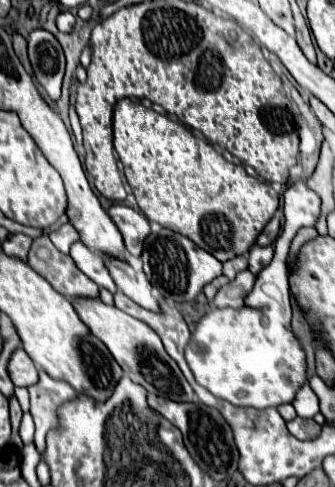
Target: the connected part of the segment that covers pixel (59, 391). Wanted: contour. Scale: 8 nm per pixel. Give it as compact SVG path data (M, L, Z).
M39 370L39 382L27 388L31 394L31 414L35 420L35 446L39 452L45 450L47 432L57 426L57 408L73 400L77 392L65 380L51 378L45 370Z

